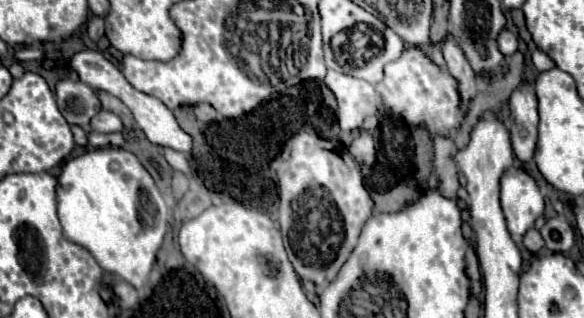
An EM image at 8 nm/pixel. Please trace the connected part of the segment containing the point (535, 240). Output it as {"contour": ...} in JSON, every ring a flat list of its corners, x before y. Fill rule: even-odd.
{"contour":[[532,228,532,230,528,230,528,234,522,236,522,246,524,246,526,250,530,250,532,254,538,254,538,252,544,248,544,240,542,240,540,232]]}

